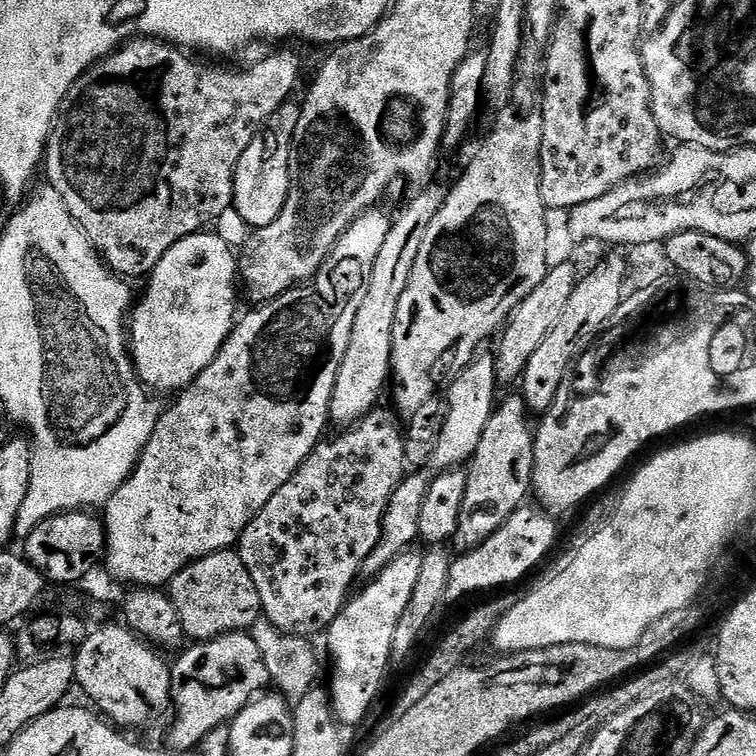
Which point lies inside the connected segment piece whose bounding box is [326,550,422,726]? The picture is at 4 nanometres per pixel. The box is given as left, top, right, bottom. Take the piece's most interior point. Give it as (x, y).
(360, 640)

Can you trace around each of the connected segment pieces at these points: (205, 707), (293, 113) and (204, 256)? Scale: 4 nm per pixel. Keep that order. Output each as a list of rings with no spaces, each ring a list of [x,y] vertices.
[[[247,631],[230,632],[188,647],[179,653],[181,656],[177,658],[176,664],[174,660],[171,665],[171,707],[174,712],[176,708],[176,717],[168,732],[168,744],[176,752],[199,749],[210,730],[233,720],[254,699],[254,694],[263,693],[267,689],[264,687],[270,684],[258,642],[254,642]]]
[[[294,100],[285,101],[274,114],[264,120],[263,126],[256,132],[235,167],[232,208],[251,229],[265,228],[276,221],[286,204],[292,184],[289,176],[292,136],[300,117],[301,105],[297,101],[294,103]]]
[[[201,230],[190,234],[186,238],[182,238],[178,242],[174,242],[174,246],[170,246],[170,250],[166,250],[166,254],[162,254],[162,258],[156,263],[150,275],[147,277],[148,289],[144,292],[144,297],[135,301],[134,307],[130,312],[130,355],[132,364],[136,368],[136,374],[140,377],[141,384],[145,389],[156,392],[173,392],[179,393],[188,387],[197,374],[202,370],[206,370],[206,366],[210,366],[210,362],[214,362],[214,358],[220,353],[220,347],[226,342],[228,335],[232,333],[232,329],[238,320],[238,311],[236,312],[236,288],[238,292],[238,256],[232,248],[220,236],[208,232],[212,230]]]

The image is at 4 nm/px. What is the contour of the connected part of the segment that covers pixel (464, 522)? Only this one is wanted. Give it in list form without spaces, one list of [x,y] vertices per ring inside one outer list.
[[[523,395],[508,396],[499,401],[492,410],[478,450],[467,465],[468,481],[466,498],[462,498],[462,514],[458,518],[458,530],[454,544],[460,550],[471,550],[486,542],[520,508],[525,507],[532,492],[534,474],[534,428],[528,425],[530,413]]]

